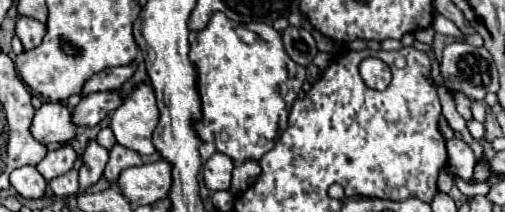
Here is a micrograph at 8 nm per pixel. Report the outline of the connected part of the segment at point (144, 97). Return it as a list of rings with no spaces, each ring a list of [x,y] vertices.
[[[149,81],[137,83],[133,91],[123,99],[121,107],[113,111],[111,129],[117,143],[129,147],[141,155],[155,153],[151,143],[153,129],[159,121],[159,109],[155,103],[155,93]]]

